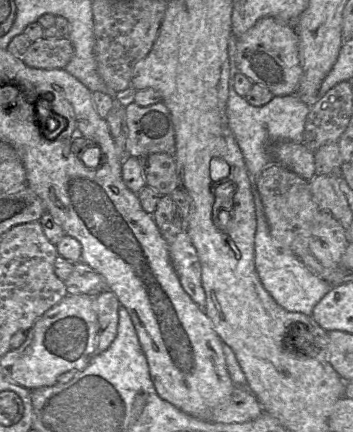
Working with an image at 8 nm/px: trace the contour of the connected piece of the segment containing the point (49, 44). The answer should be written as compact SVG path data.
M42 38L31 43L22 61L31 68L64 69L73 54L74 48L69 38Z

